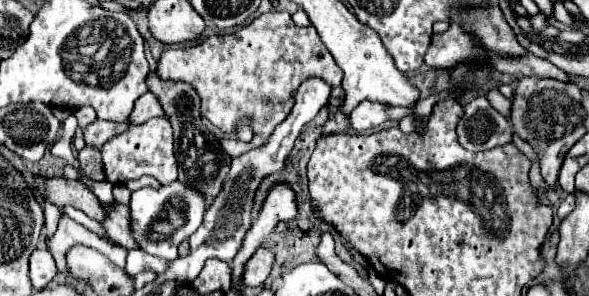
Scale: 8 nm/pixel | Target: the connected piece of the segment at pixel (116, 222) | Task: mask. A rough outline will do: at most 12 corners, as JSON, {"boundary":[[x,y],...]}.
{"boundary":[[104,205],[106,235],[126,249],[130,237],[128,205]]}

